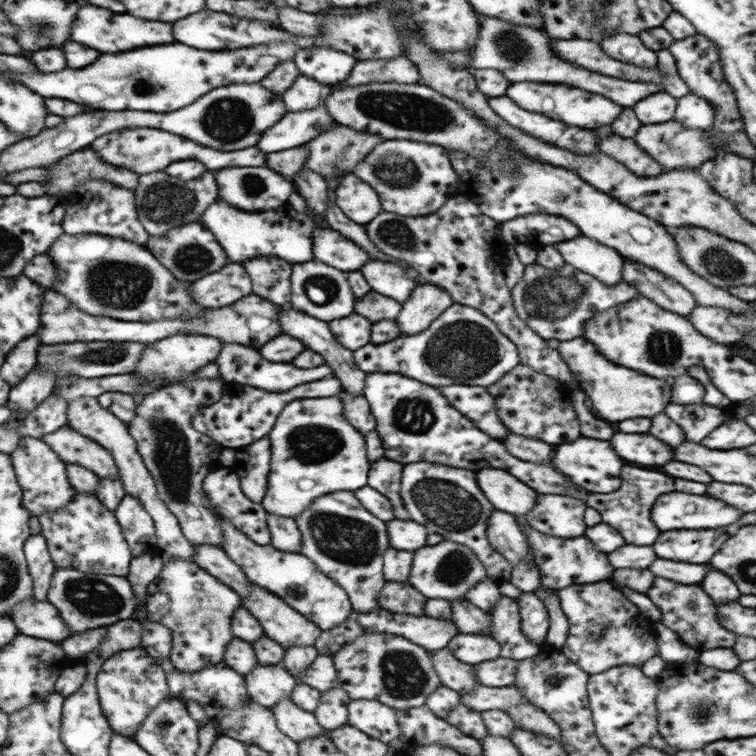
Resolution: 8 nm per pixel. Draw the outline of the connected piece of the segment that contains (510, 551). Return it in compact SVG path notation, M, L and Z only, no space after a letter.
M493 508L487 520L485 535L490 544L514 567L522 564L530 552L530 542L513 514Z

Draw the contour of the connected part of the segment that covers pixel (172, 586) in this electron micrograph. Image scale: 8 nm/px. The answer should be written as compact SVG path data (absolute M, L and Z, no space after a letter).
M172 560L171 563L163 564L160 575L149 584L145 607L148 622L158 622L160 626L166 626L170 630L172 650L169 657L174 668L182 672L196 672L223 660L228 644L235 638L231 618L241 607L241 598L232 588L199 568L195 562Z

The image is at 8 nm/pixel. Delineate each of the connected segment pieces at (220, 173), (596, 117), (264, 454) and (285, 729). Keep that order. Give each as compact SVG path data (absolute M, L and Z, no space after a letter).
M224 168L216 170L216 184L218 184L219 198L230 206L248 210L274 210L287 204L288 196L296 190L281 174L276 174L268 168Z
M512 84L508 88L508 98L512 98L524 110L540 112L552 116L552 120L562 120L564 124L578 128L598 128L610 124L624 110L622 106L612 104L612 100L604 96L596 96L592 92L584 92L580 88L572 88L564 84Z
M268 437L235 449L235 459L229 469L241 478L241 489L252 502L262 502L266 494L270 461L271 448Z
M291 698L278 700L271 712L278 728L294 742L299 743L318 735L330 737L328 731L318 724L316 716L299 708Z

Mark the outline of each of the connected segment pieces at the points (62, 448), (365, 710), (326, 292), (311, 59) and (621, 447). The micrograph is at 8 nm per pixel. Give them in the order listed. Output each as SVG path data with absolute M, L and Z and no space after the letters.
M68 426L40 438L66 462L93 470L99 478L120 479L119 468L107 448Z
M351 700L348 704L348 723L388 744L399 738L396 712L396 709L378 700Z
M312 259L305 263L296 263L293 265L290 282L291 297L288 306L298 312L306 313L308 316L313 316L327 323L355 312L355 302L358 298L350 290L348 282L346 282L346 274L336 270L336 268L330 268L322 261Z
M323 46L298 49L293 61L300 75L314 78L322 84L338 84L346 81L358 62L345 52Z
M618 432L612 438L612 446L620 458L640 466L664 466L674 458L672 448L650 434Z

